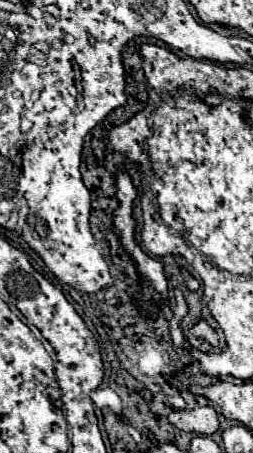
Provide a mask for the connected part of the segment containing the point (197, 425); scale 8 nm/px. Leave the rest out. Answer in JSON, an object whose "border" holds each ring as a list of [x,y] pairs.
{"border":[[[213,407],[173,411],[169,415],[169,423],[173,423],[181,431],[193,431],[193,433],[199,433],[199,435],[213,435],[219,427],[217,413],[215,413]]]}

